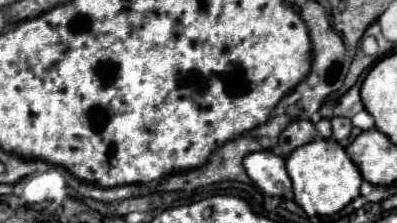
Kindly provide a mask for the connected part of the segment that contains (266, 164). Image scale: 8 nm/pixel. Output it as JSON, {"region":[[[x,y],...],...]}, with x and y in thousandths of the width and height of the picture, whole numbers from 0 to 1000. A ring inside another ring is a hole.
{"region":[[[678,673],[637,682],[612,717],[622,789],[673,879],[723,879],[733,861],[733,798],[718,762],[718,717]]]}

